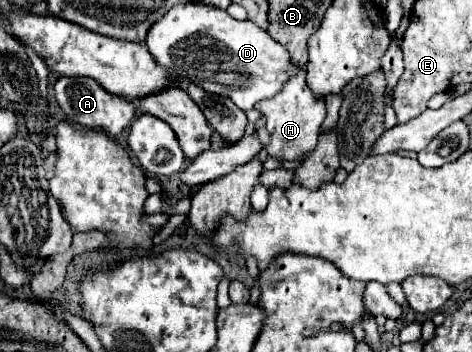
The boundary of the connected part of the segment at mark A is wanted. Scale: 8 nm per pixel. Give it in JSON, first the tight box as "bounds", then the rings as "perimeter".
{"bounds":[54,77,134,135],"perimeter":[[[60,77],[54,85],[54,93],[56,93],[56,101],[60,109],[64,111],[70,123],[104,131],[108,135],[118,135],[120,131],[130,127],[130,123],[134,121],[134,103],[124,97],[110,95],[90,77]]]}

